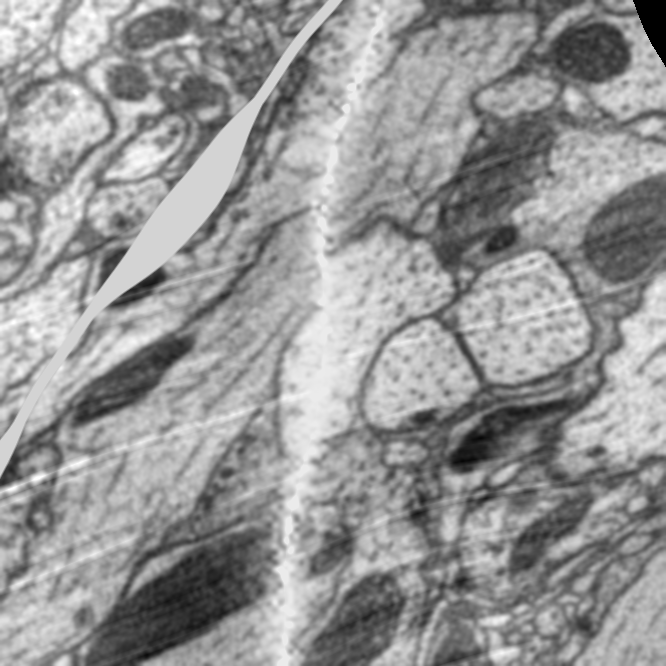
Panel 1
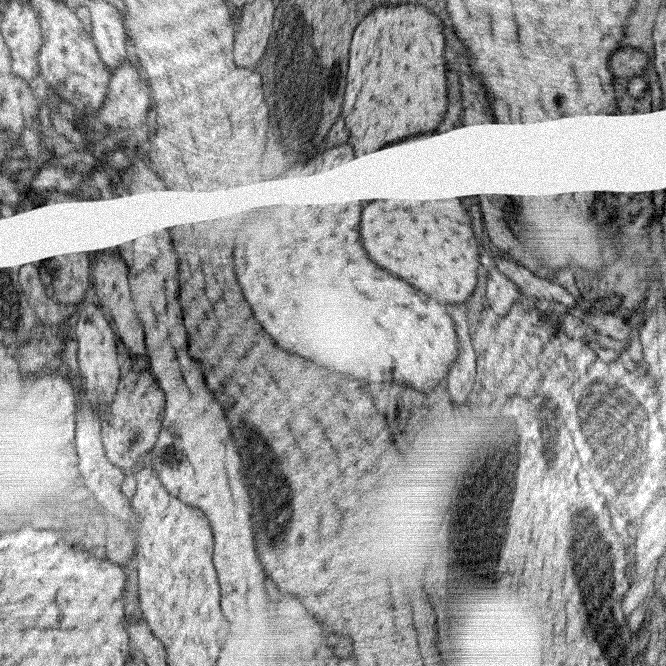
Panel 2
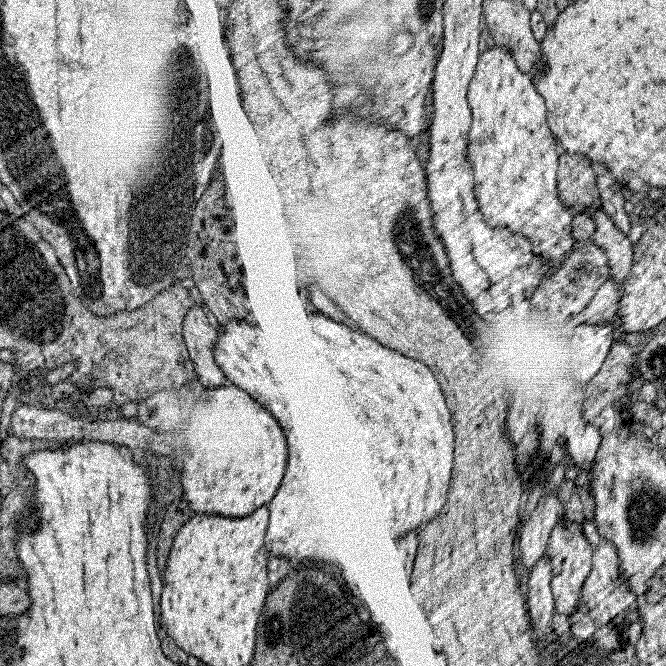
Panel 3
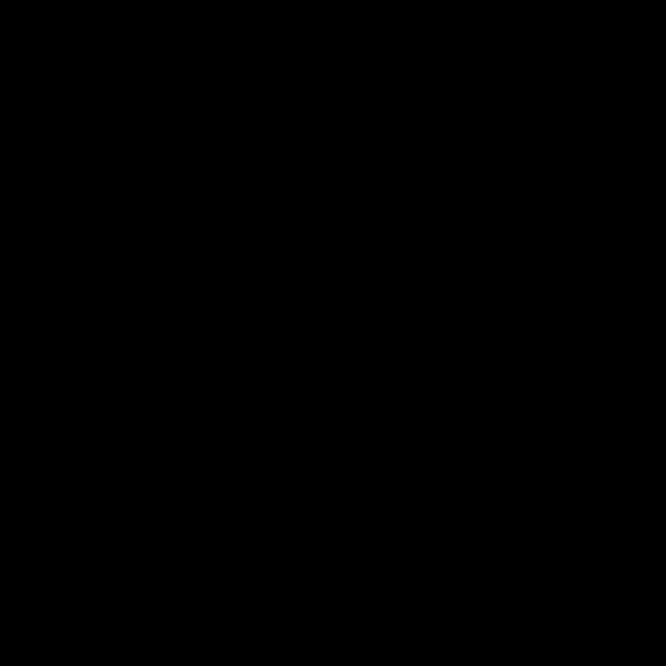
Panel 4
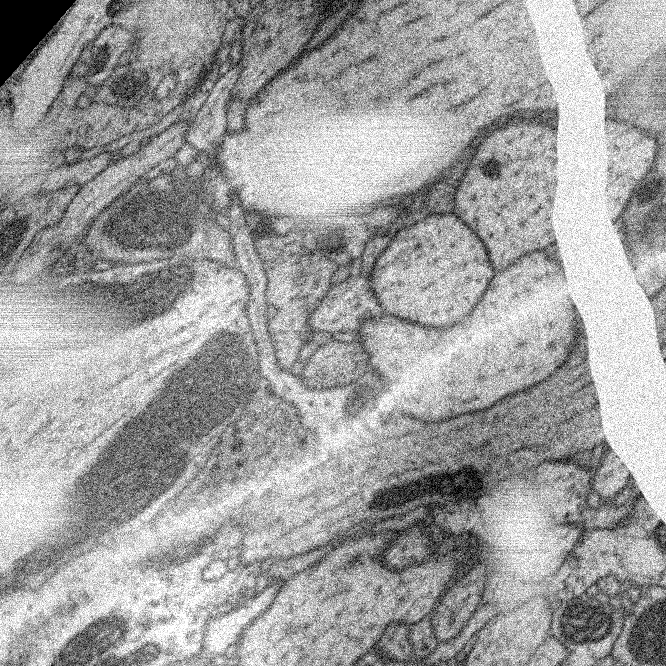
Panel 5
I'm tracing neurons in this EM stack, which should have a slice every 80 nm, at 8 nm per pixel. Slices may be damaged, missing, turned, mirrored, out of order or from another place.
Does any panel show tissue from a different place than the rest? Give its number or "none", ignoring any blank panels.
none

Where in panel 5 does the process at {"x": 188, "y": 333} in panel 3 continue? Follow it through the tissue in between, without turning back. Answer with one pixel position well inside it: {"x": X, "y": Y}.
{"x": 341, "y": 309}

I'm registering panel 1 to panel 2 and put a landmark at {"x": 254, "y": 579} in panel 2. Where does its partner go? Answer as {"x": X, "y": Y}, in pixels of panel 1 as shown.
{"x": 56, "y": 406}

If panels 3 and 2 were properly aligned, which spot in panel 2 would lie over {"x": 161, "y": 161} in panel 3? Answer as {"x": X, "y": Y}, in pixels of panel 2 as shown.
{"x": 477, "y": 560}

